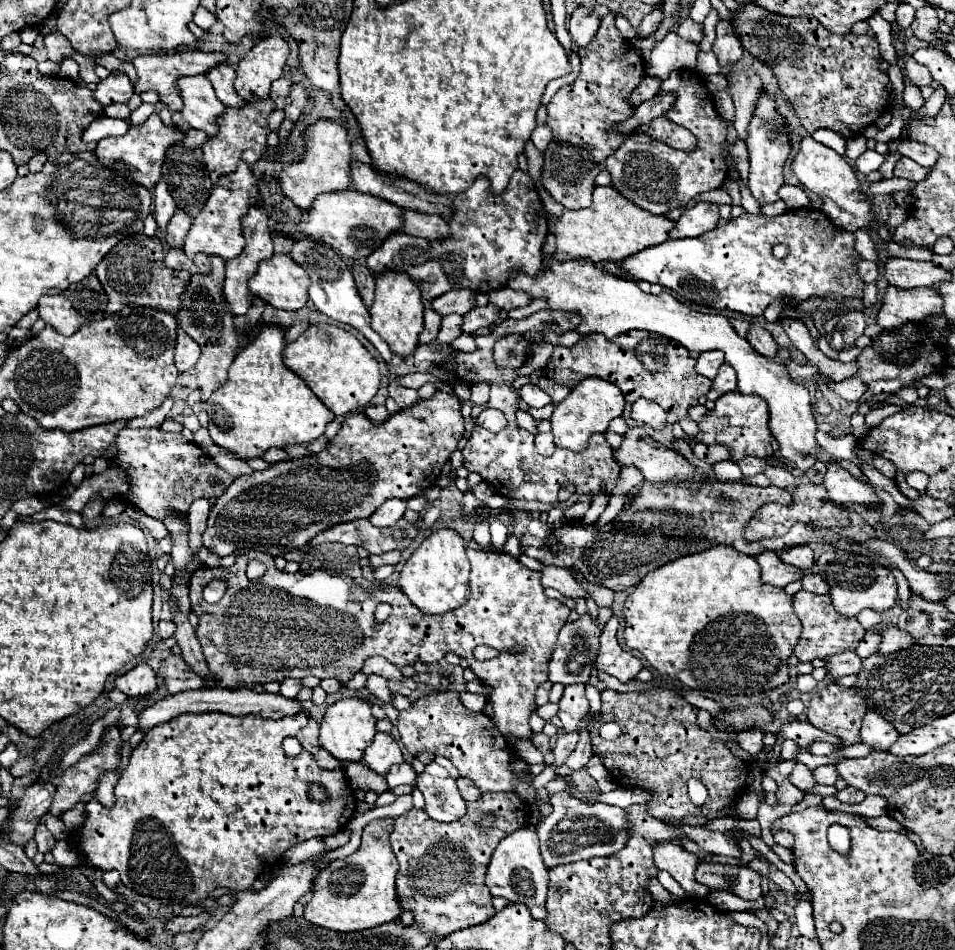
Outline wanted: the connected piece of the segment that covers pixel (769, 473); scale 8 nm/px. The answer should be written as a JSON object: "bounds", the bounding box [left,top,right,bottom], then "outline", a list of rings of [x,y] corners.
{"bounds":[766,469,798,489],"outline":[[[766,469],[766,477],[772,481],[772,485],[784,487],[784,489],[794,489],[798,485],[796,477],[788,469]]]}

